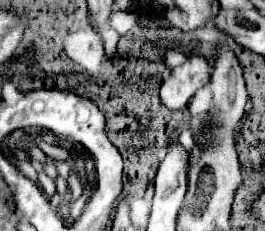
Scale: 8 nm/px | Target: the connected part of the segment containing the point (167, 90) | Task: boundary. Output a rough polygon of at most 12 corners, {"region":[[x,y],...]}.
{"region":[[188,55],[160,87],[168,109],[184,109],[210,81],[202,55]]}

